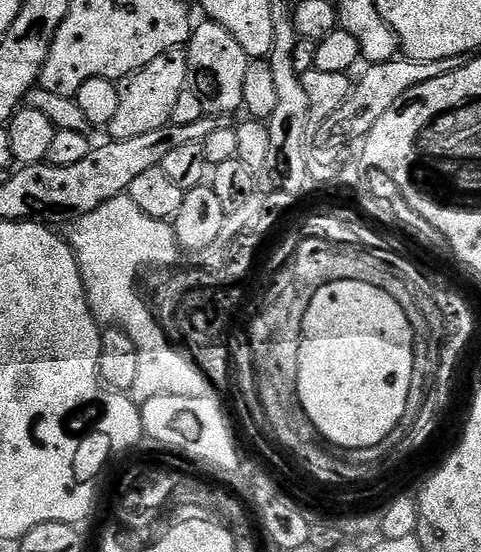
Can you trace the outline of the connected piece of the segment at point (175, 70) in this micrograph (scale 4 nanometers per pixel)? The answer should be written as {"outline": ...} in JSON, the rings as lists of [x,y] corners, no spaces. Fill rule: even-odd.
{"outline":[[[177,48],[162,52],[162,56],[154,56],[146,68],[138,68],[130,72],[118,82],[118,109],[114,120],[106,127],[106,134],[112,140],[134,140],[134,136],[142,136],[146,132],[168,125],[172,121],[174,103],[178,96],[189,85],[188,55]]]}

